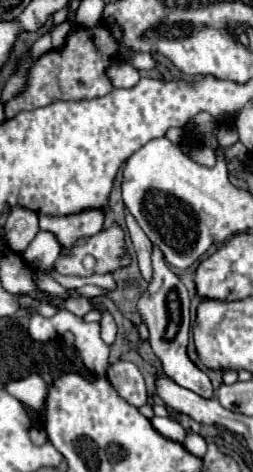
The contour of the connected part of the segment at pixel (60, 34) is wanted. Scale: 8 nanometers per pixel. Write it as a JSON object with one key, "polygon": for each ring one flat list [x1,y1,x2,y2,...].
{"polygon":[[64,21,64,23,56,25,56,27,52,29,52,47,54,47,54,49,62,47,62,45,64,45,64,37,66,37,72,29,74,29,74,25,72,25,72,23,68,23,68,21]]}

